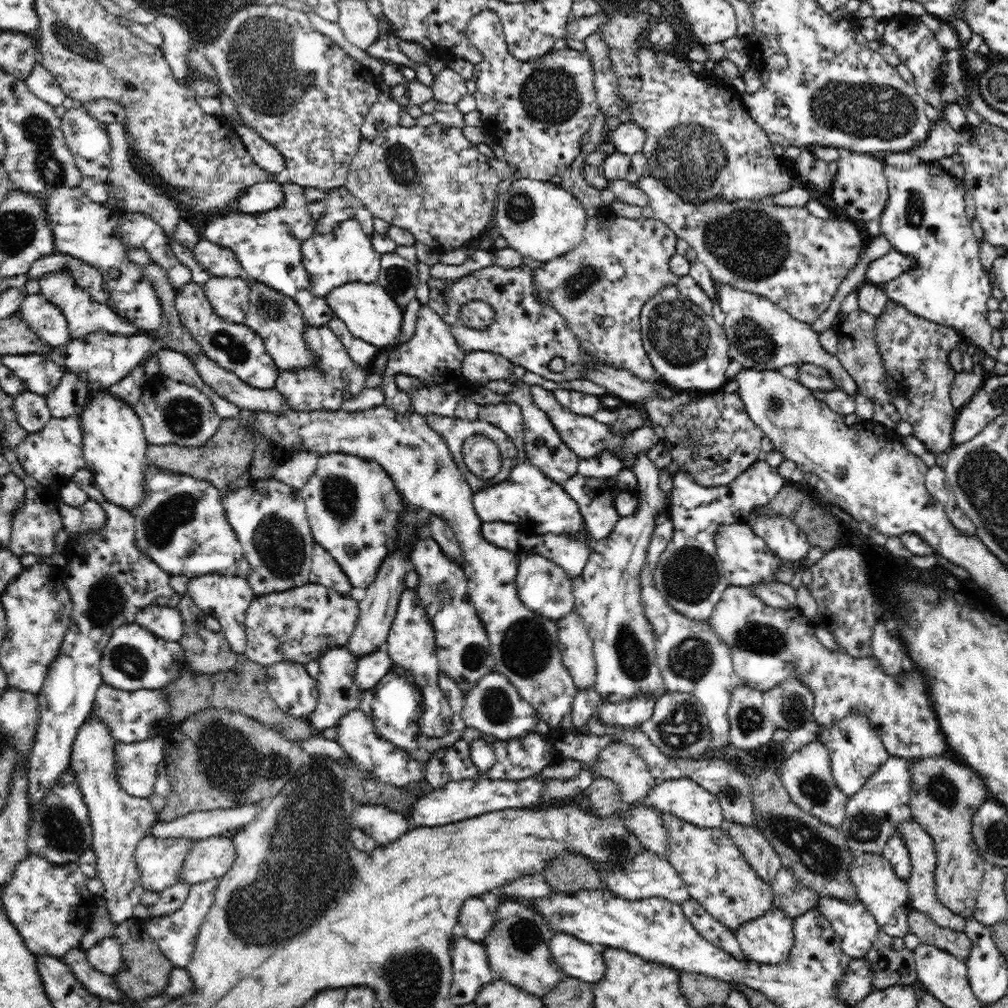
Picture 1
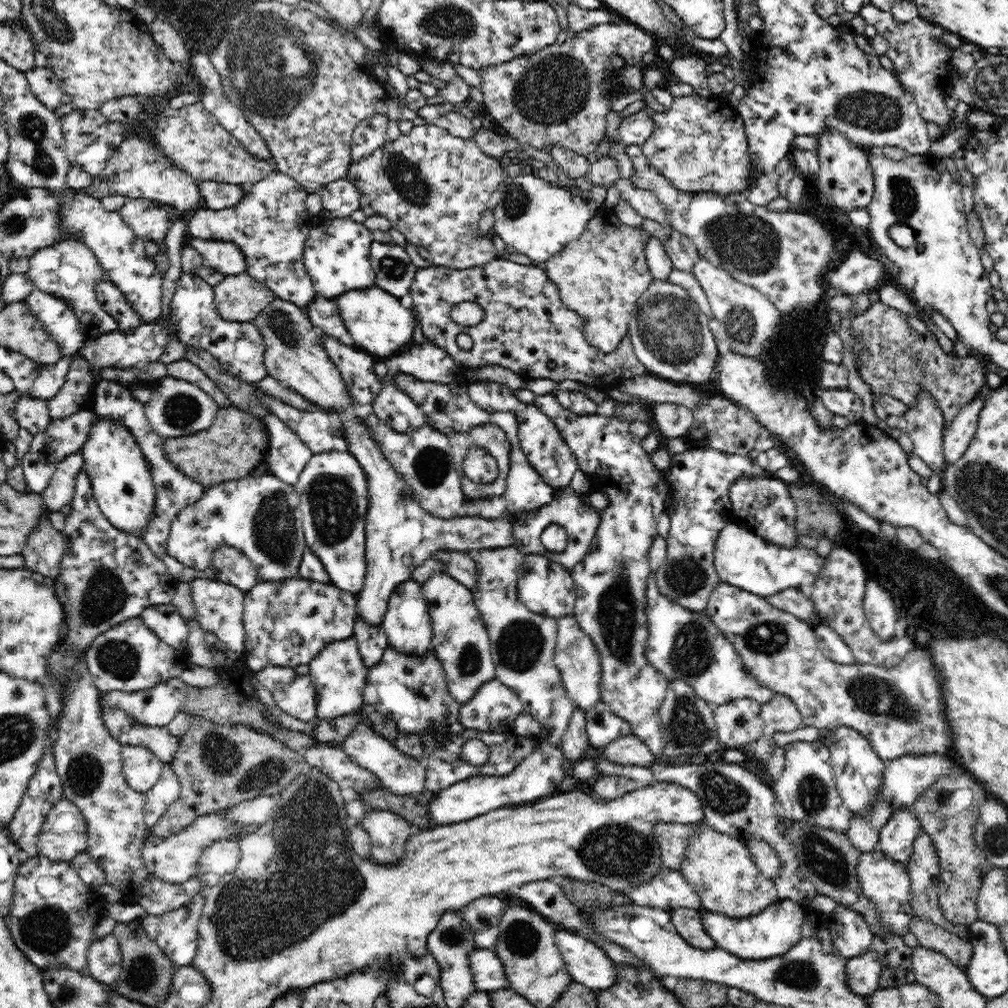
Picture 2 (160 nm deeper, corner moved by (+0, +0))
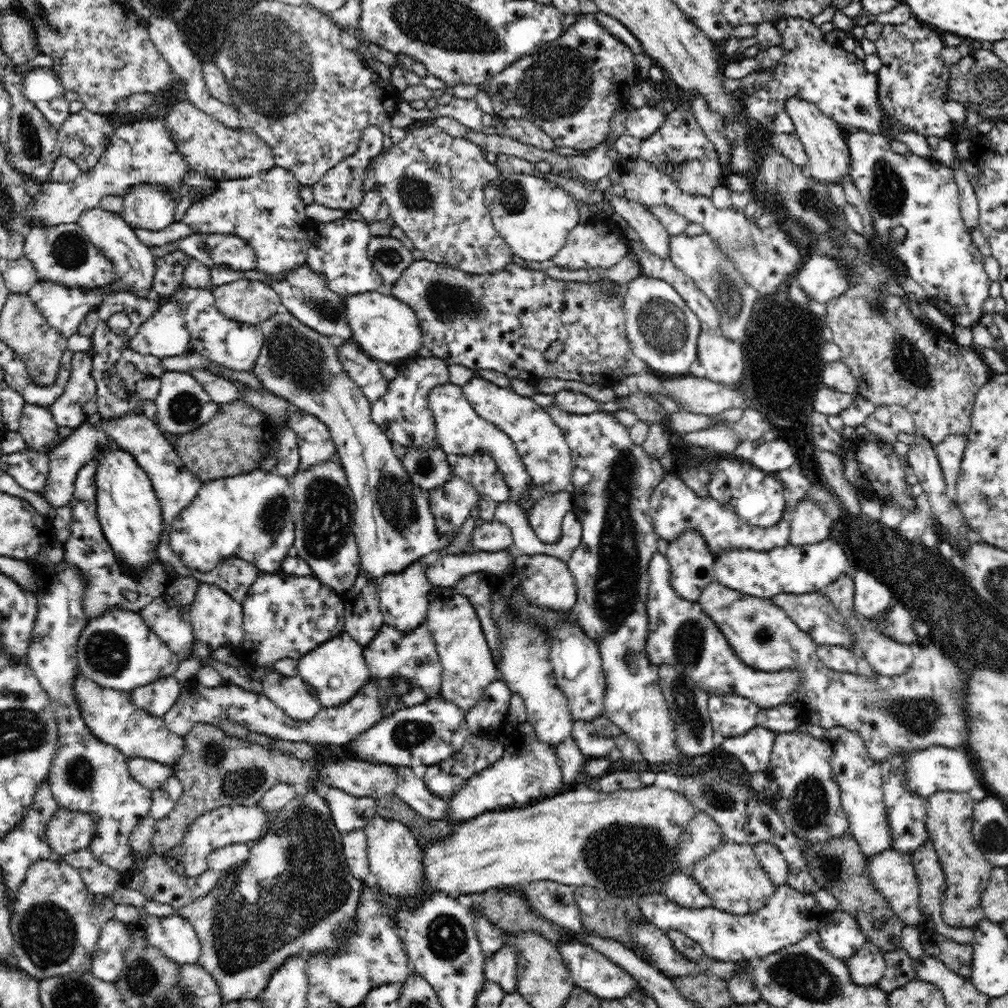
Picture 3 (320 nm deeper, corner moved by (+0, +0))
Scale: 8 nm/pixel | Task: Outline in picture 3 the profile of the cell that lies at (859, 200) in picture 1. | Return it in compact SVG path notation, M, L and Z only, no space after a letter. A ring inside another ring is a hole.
M790 97L785 102L785 113L792 119L795 135L802 141L807 152L811 176L826 186L842 186L841 178L847 174L849 175L851 163L844 129L816 105L796 97Z

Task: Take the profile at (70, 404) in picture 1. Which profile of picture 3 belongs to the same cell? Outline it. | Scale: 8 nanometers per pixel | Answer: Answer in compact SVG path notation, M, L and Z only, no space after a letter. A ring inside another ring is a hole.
M86 351L73 353L66 388L48 409L59 428L76 429L96 416L97 388L91 370L92 359L89 353Z

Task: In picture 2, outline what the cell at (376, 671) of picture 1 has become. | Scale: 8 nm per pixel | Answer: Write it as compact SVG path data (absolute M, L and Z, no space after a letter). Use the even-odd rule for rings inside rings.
M356 615L353 622L353 637L357 640L364 665L370 670L380 662L384 649L389 645L383 626L374 627Z

